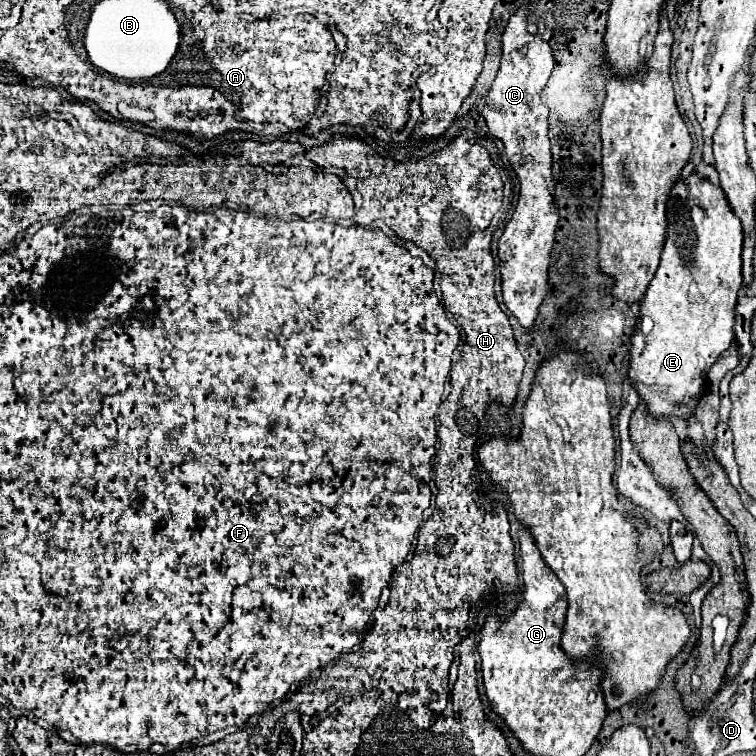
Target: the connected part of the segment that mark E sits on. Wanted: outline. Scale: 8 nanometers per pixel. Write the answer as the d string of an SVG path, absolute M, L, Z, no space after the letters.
M697 171L681 173L667 199L667 237L661 261L641 303L641 315L647 315L640 318L639 328L643 333L635 329L631 337L629 379L653 415L681 417L688 421L697 407L699 397L703 395L703 377L707 377L707 371L721 357L721 353L731 347L735 339L733 325L737 293L743 287L741 247L741 223L739 217L731 211L723 189L711 183L707 177L701 177Z

